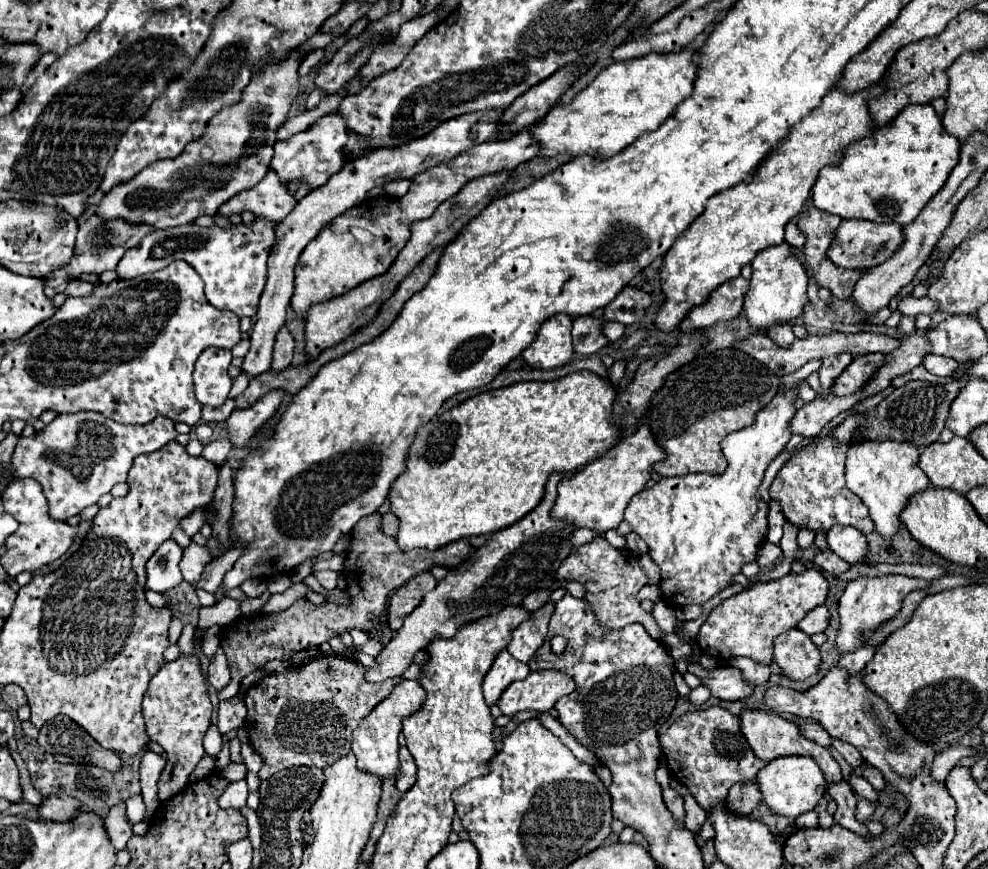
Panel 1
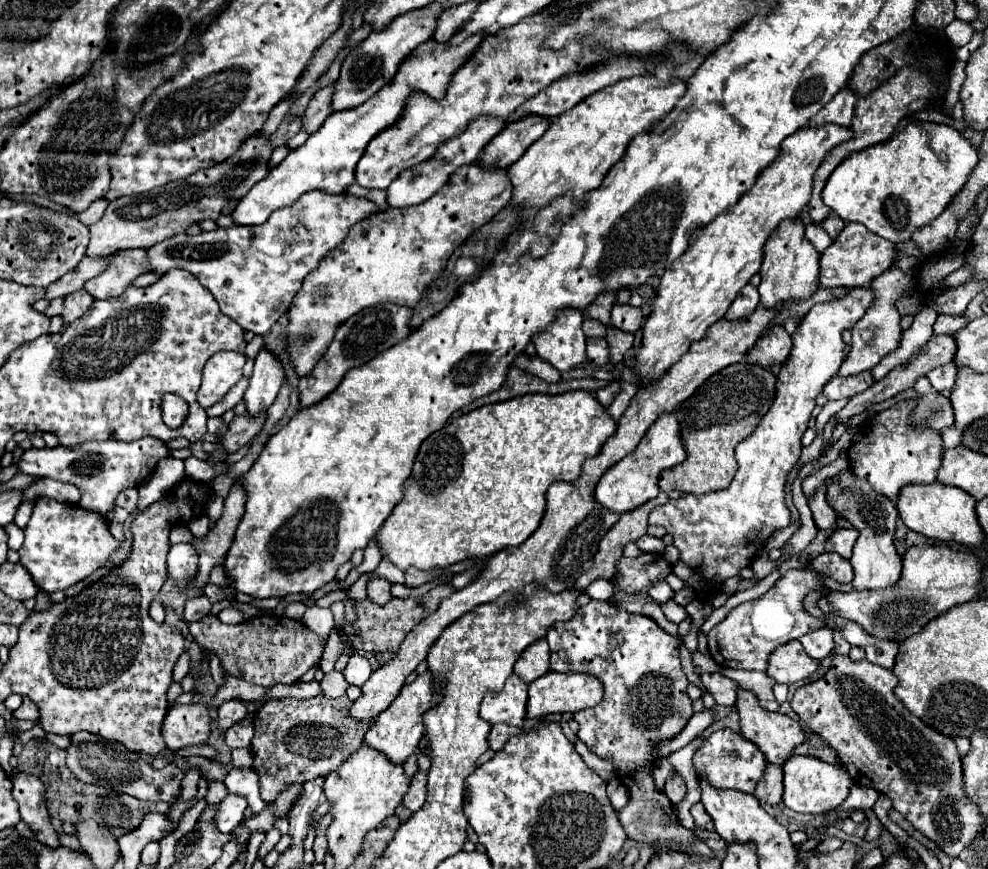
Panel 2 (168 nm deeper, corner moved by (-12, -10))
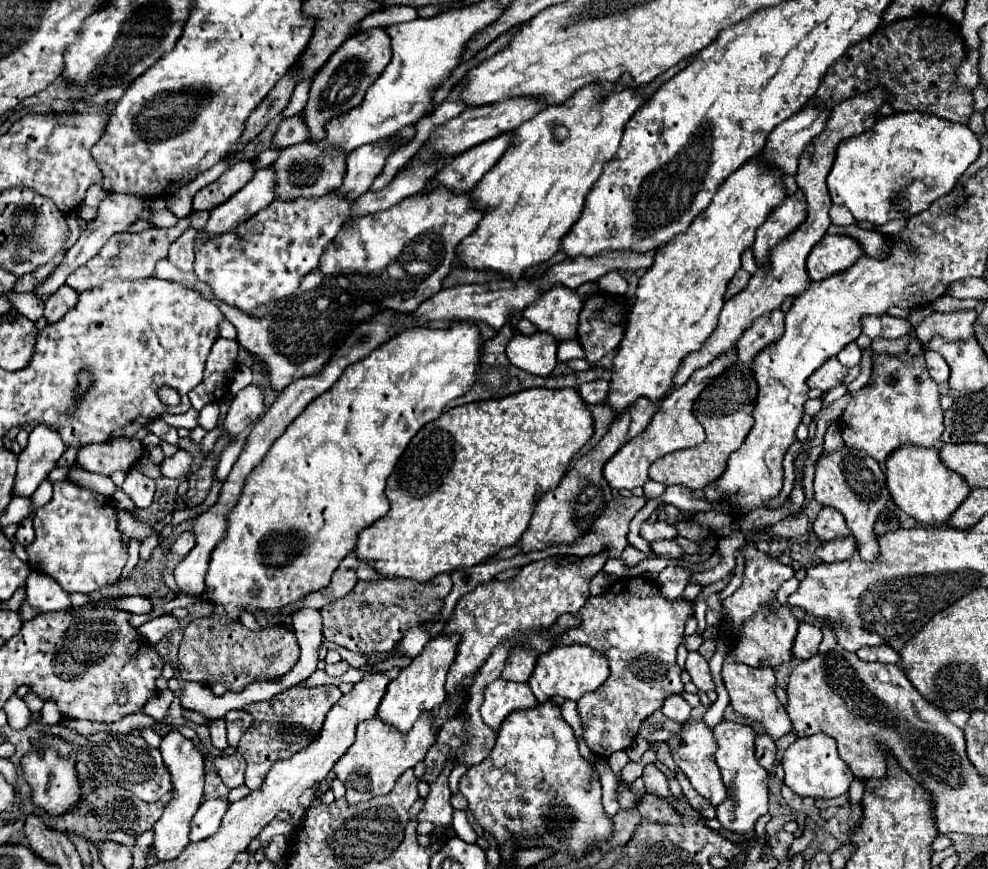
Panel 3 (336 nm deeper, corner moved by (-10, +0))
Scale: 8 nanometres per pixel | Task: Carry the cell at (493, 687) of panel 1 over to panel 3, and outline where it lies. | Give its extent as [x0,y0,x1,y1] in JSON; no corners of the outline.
[480,678,538,730]

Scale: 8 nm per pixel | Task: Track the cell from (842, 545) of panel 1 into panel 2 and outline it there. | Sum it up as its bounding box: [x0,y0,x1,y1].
[826,528,856,560]

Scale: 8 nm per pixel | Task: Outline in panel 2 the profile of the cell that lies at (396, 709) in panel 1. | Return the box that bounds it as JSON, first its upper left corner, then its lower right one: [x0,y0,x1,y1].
[364,672,434,766]

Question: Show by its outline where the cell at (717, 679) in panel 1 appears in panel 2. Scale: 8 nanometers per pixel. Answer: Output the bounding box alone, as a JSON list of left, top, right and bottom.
[700,672,738,706]

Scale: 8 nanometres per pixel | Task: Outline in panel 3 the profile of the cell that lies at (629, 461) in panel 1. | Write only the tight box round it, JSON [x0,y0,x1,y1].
[604,346,738,490]

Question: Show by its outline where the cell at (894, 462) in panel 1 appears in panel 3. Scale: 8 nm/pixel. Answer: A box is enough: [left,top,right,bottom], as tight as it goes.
[838,354,942,464]

